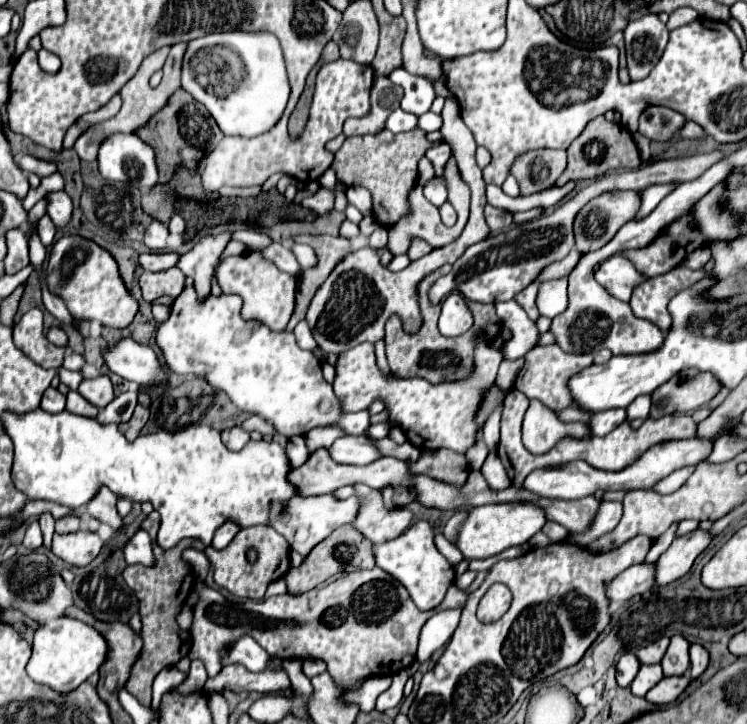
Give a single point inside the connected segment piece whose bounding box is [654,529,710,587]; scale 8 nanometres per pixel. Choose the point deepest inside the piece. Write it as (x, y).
(675, 562)

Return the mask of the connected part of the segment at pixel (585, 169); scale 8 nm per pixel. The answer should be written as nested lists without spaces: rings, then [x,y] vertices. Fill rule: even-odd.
[[[596,117],[588,123],[588,127],[582,131],[582,135],[568,147],[568,167],[556,181],[556,187],[562,187],[568,181],[584,181],[584,179],[596,179],[606,171],[616,169],[638,169],[642,161],[638,161],[638,147],[634,143],[632,133],[622,125],[610,123],[604,117]]]

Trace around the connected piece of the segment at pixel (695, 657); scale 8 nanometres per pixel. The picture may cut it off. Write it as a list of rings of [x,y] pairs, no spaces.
[[[692,645],[690,647],[690,677],[698,679],[706,671],[708,661],[710,661],[708,651],[702,645]]]

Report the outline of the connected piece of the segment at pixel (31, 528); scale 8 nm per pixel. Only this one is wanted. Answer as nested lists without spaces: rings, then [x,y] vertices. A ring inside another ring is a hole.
[[[38,523],[28,525],[26,537],[24,537],[24,547],[26,547],[28,551],[36,551],[36,549],[42,547],[42,531],[40,531],[40,525],[38,525]]]

